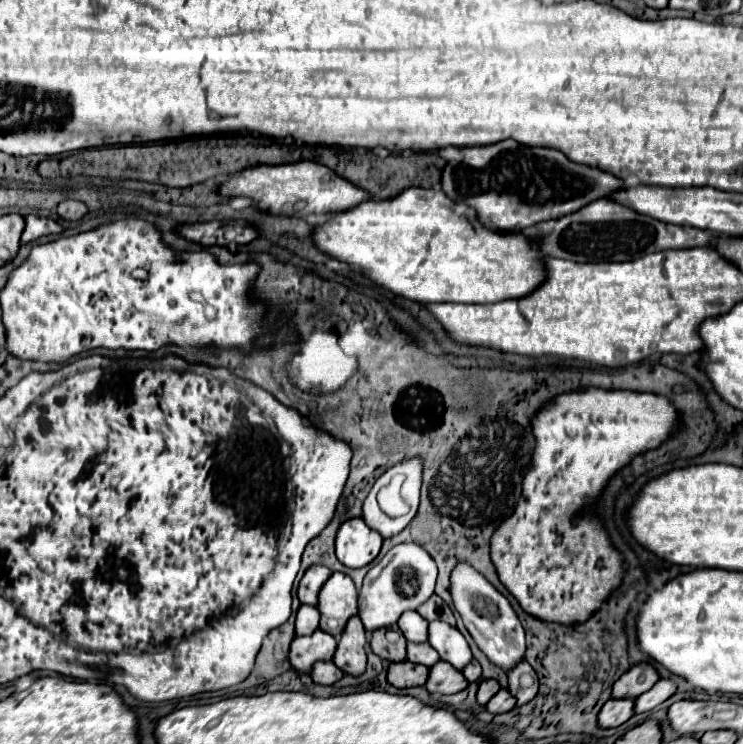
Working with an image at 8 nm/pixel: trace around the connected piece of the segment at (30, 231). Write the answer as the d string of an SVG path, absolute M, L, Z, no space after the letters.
M35 214L25 216L25 230L21 234L21 242L31 242L37 240L41 236L49 236L49 234L61 234L61 226L51 220L51 218L41 218Z

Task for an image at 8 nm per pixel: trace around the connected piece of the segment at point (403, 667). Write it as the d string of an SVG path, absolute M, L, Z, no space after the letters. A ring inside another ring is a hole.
M409 660L393 662L387 670L387 680L395 688L411 688L411 686L423 686L429 676L429 668L423 664L413 664Z

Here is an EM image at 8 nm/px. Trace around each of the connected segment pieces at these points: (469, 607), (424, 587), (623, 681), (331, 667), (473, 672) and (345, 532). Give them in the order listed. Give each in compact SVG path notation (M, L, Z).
M459 562L451 572L451 598L465 628L487 658L503 670L513 668L525 656L525 630L509 600L497 592L469 562Z
M405 542L393 546L383 556L383 560L367 572L363 580L363 588L359 592L359 618L365 630L373 632L375 628L391 626L405 610L415 610L417 606L421 606L433 594L435 580L437 564L419 544Z
M639 662L631 666L613 686L613 698L637 698L643 692L647 692L655 682L659 680L659 674L655 666L649 662Z
M327 660L327 662L317 662L317 664L315 664L315 668L311 670L311 678L313 678L315 684L331 686L331 684L335 684L337 680L343 678L343 672L341 672L331 660Z
M471 660L465 668L463 668L463 676L467 676L469 682L477 682L481 678L481 666L477 660Z
M351 518L339 526L337 558L349 568L361 568L375 560L381 544L381 534L371 530L363 518Z

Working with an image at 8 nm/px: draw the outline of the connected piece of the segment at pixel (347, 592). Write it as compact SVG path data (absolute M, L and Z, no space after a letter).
M333 572L319 592L321 630L339 638L347 620L357 614L357 590L353 580L343 572Z

